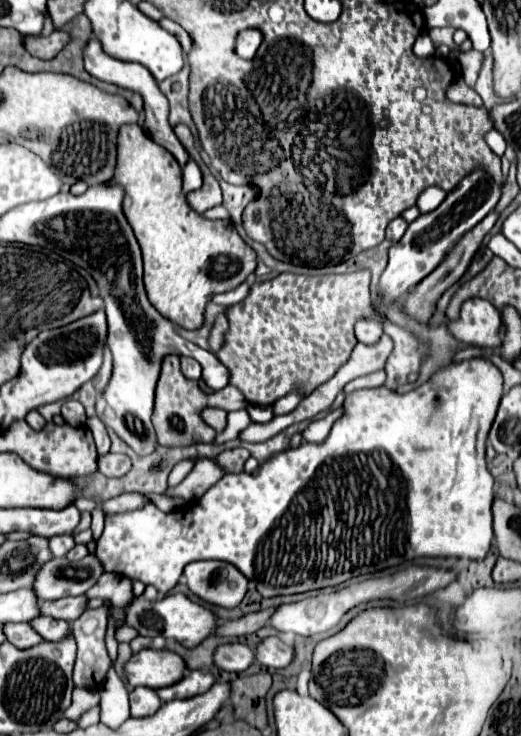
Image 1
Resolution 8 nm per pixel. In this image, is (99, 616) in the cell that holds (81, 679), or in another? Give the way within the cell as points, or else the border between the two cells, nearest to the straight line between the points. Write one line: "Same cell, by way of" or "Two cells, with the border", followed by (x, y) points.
Same cell, by way of (87, 670), (78, 624)

